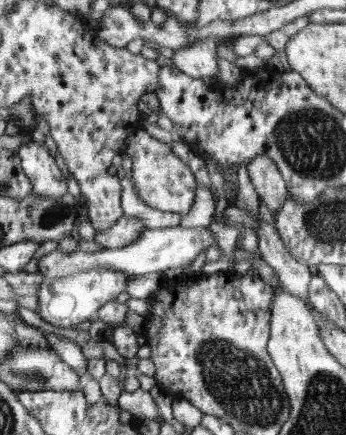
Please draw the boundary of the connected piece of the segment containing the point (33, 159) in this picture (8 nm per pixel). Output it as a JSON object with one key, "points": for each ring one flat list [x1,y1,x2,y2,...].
{"points":[[31,140,21,145,17,152,22,168,34,185,33,196,61,198,68,193,67,179,47,147]]}

